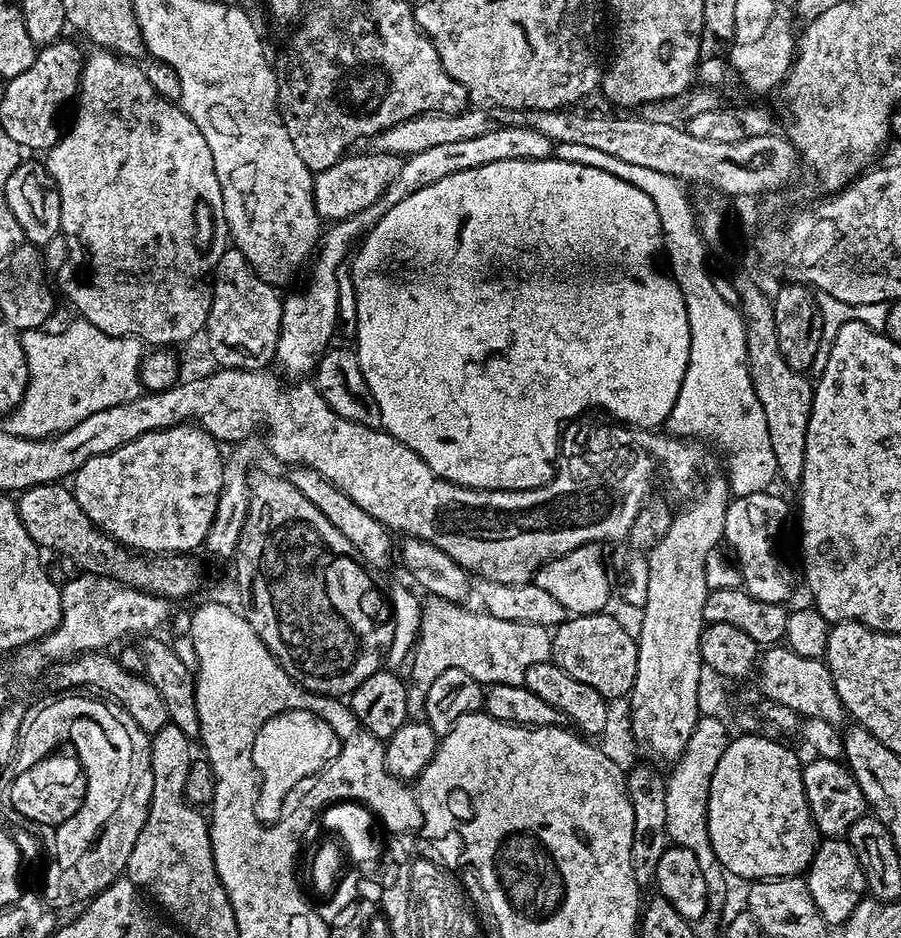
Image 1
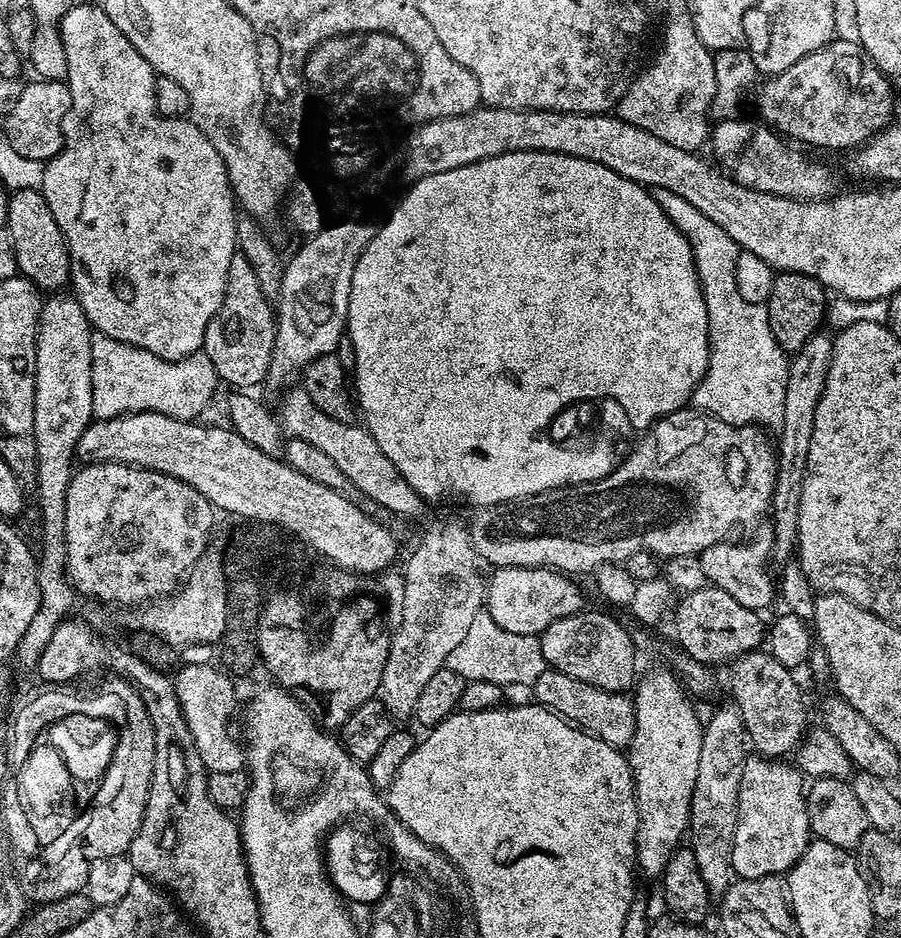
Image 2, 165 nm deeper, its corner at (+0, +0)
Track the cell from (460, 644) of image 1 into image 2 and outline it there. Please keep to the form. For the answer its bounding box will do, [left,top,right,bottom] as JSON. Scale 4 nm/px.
[446,610,546,686]

